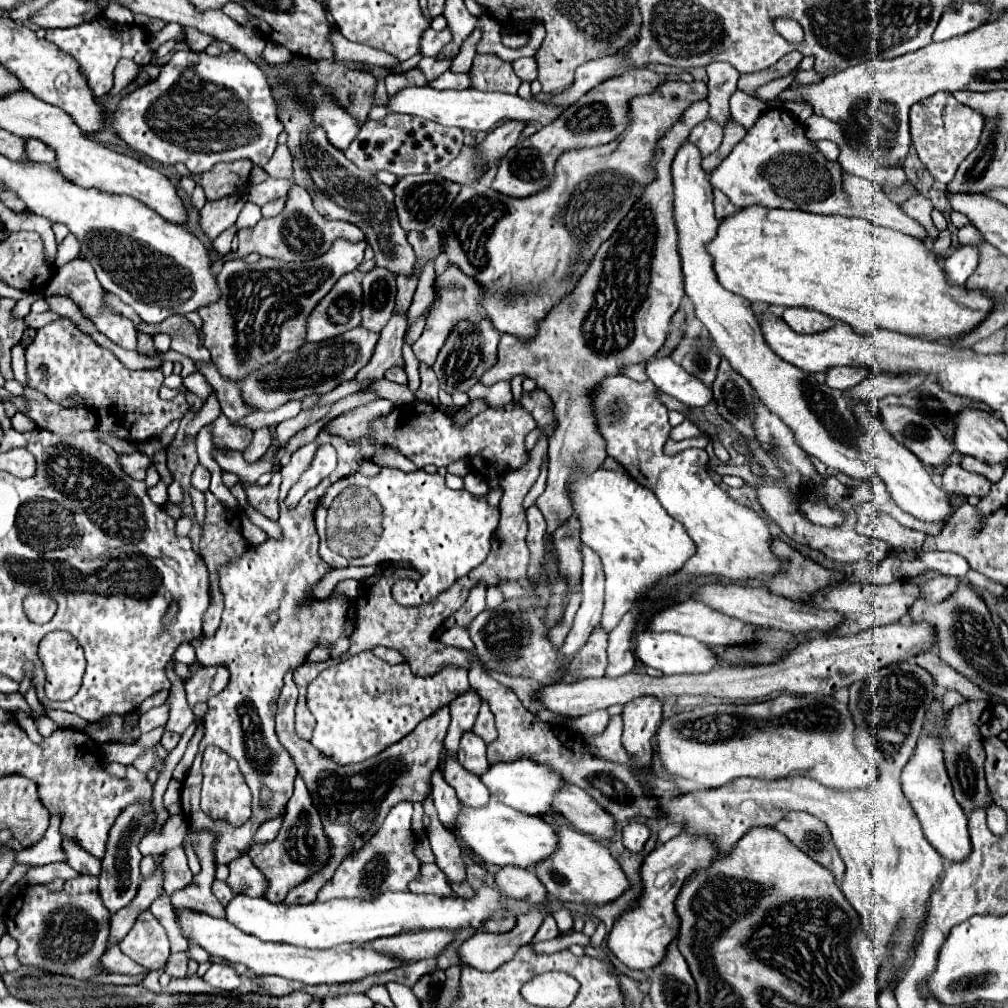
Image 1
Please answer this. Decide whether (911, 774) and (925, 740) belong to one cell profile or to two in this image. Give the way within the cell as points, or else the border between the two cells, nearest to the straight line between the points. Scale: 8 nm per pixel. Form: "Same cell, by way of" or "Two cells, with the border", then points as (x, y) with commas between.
Same cell, by way of (924, 757)

